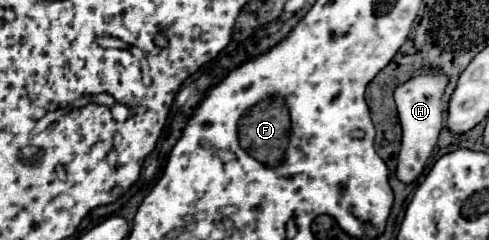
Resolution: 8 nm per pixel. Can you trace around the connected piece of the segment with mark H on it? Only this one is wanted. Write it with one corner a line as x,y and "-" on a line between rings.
429,71
423,75
415,75
395,91
395,105
399,113
399,123
403,129
401,151
399,151
399,165
397,165
397,179
403,183
413,183
421,175
427,165
427,159
437,143
439,131
443,129
443,103
441,95
445,91
447,79
437,71

